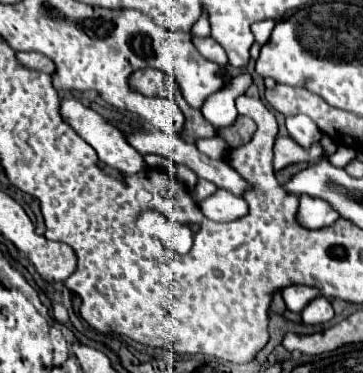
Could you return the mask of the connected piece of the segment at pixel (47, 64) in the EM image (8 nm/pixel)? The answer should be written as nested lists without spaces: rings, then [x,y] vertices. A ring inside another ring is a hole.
[[[17,52],[17,58],[19,58],[19,64],[23,64],[27,68],[33,68],[33,70],[41,70],[41,72],[47,72],[47,74],[53,74],[53,70],[55,70],[55,64],[43,54]]]

